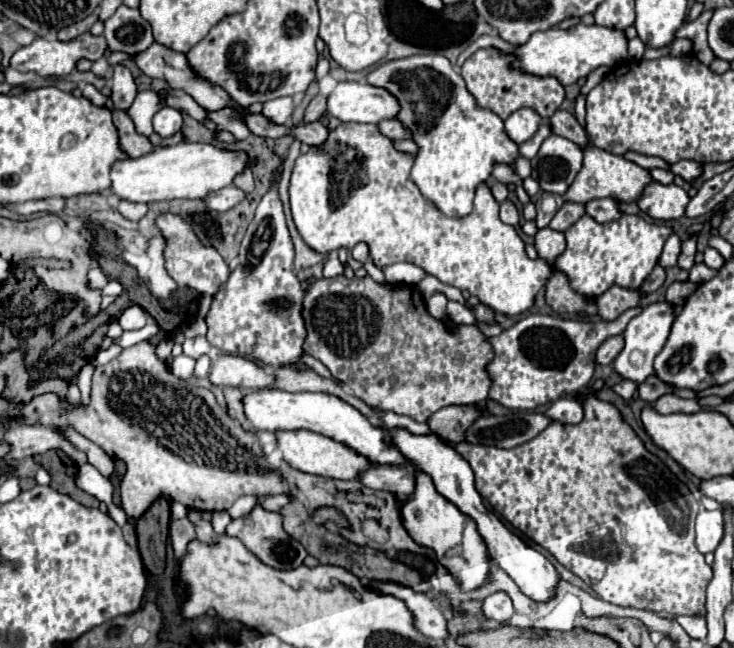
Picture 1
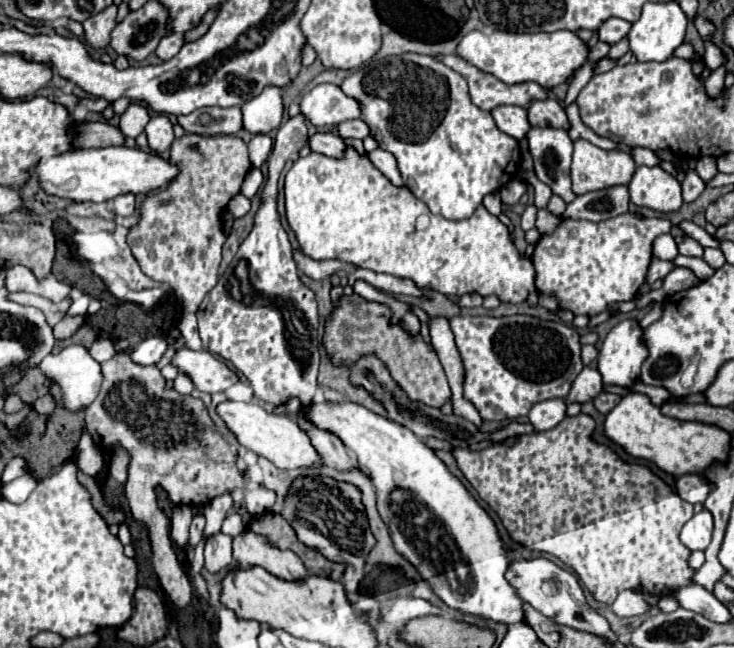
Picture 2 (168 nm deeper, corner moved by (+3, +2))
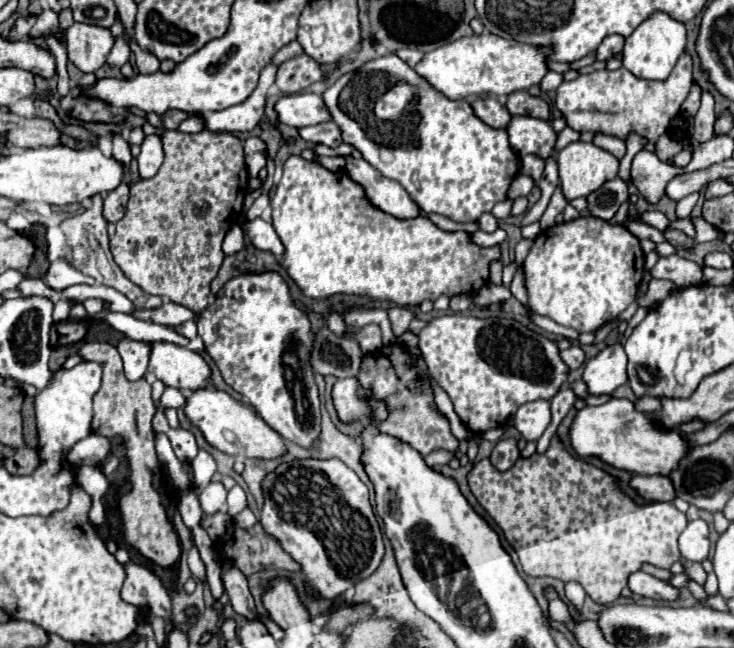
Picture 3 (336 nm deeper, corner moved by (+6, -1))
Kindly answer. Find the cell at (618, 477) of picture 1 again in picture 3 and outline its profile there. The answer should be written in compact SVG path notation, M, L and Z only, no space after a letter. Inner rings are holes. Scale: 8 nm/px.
M558 436L552 438L550 448L544 454L534 454L526 460L518 458L518 462L506 472L498 472L490 460L480 460L472 468L468 482L480 506L502 528L508 544L520 558L522 570L528 576L552 576L562 582L574 580L598 604L612 604L628 584L628 572L640 570L644 562L658 568L670 568L680 560L678 536L688 524L686 516L670 502L638 506L616 488L616 480L610 474L570 456L560 444Z

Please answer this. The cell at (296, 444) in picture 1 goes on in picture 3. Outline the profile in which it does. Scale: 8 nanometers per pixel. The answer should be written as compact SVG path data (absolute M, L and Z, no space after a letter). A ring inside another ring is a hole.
M218 388L194 390L192 396L186 398L184 414L194 426L200 428L204 440L224 454L246 458L278 458L286 452L284 440L278 432L272 432L272 428L260 416L254 416L248 408L240 406L238 400Z

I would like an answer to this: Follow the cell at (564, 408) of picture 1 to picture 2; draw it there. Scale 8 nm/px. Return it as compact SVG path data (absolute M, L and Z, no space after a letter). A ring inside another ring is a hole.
M551 399L533 405L529 411L529 421L533 423L535 431L547 431L557 427L567 417L567 403L565 399Z

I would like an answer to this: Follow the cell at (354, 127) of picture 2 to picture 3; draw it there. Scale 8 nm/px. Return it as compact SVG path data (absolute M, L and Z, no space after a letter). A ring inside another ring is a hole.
M322 122L322 124L316 124L316 126L298 128L298 136L302 140L308 140L308 142L322 142L330 148L336 148L336 146L342 144L340 128L336 128L336 124L332 124L332 122Z

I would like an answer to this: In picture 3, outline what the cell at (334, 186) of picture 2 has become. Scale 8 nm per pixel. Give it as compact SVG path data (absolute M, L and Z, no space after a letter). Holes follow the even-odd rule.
M290 156L286 160L270 208L274 230L284 244L280 266L308 298L354 294L372 300L390 300L398 306L420 306L420 302L434 302L442 294L456 296L478 292L488 282L490 262L500 258L498 246L480 248L466 232L444 232L426 216L418 216L416 220L392 220L392 216L384 216L384 212L368 204L360 184L350 180L346 172L330 172L300 156Z

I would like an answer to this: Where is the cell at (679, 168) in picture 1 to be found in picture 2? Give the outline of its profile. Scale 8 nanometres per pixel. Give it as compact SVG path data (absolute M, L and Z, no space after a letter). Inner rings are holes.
M635 147L633 149L633 159L637 165L647 165L647 167L655 167L655 165L661 165L661 159L657 157L657 153L653 153L651 149L641 149L641 147Z

